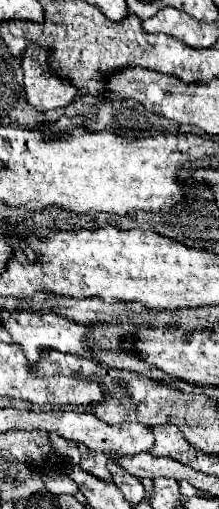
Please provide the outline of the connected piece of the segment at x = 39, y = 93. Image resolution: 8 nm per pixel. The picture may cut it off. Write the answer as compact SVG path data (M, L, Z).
M32 43L22 57L26 99L40 113L66 107L78 91L72 83L54 77L54 73L46 67L46 53L46 49Z

